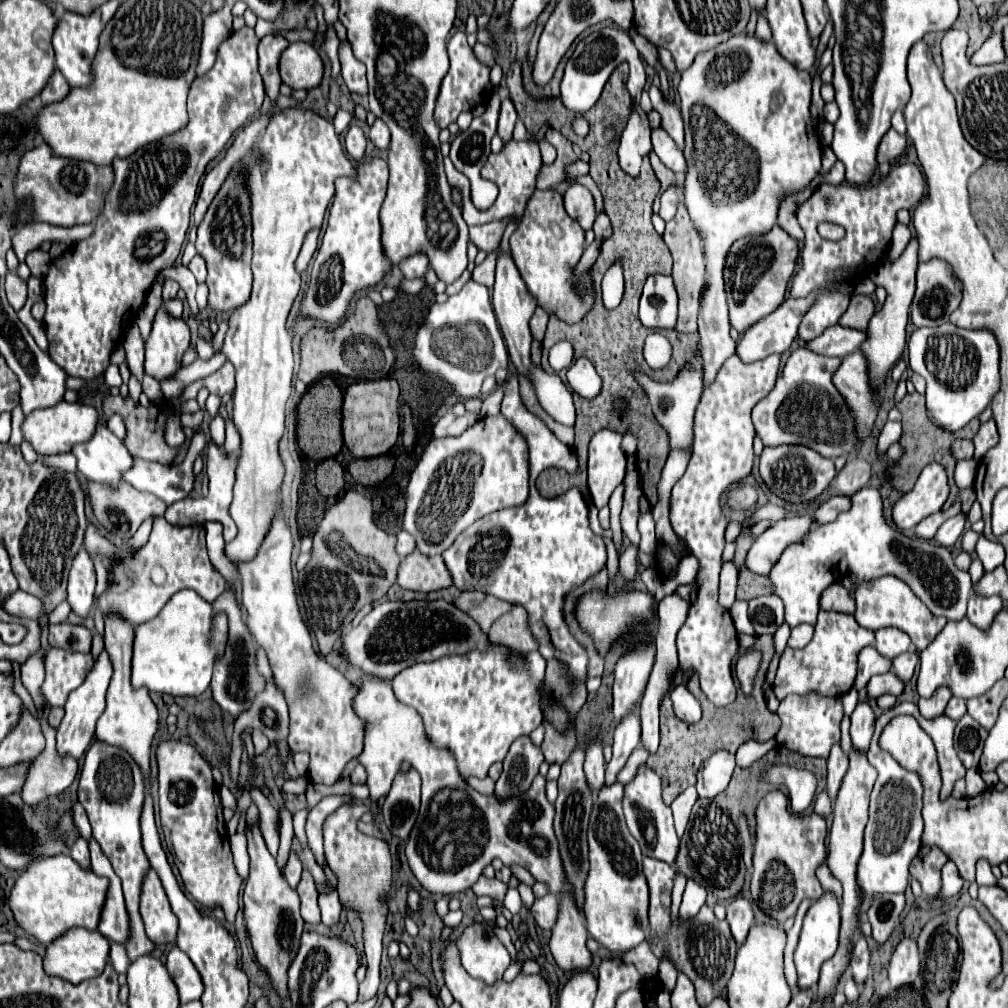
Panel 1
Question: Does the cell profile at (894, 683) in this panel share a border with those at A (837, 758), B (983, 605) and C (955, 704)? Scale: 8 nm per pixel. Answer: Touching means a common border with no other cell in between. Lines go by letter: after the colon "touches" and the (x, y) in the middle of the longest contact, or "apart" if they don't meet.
A: apart
B: apart
C: apart

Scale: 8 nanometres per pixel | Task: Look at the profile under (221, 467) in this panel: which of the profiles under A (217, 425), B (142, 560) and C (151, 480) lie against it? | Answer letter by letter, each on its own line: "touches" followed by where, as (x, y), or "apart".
A: touches (215, 442)
B: touches (180, 525)
C: touches (180, 499)

